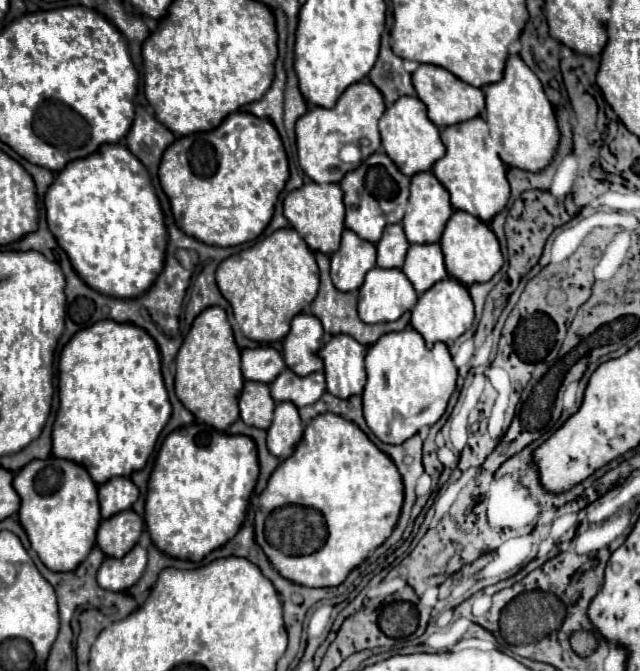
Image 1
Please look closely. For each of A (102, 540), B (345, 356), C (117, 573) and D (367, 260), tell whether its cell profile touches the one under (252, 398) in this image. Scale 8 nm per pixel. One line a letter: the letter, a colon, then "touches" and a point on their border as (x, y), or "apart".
A: apart
B: apart
C: apart
D: apart

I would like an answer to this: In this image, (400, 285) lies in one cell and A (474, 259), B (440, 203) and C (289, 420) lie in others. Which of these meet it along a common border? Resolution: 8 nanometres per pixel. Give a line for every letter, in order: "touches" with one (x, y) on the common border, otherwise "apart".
A: apart
B: apart
C: apart

